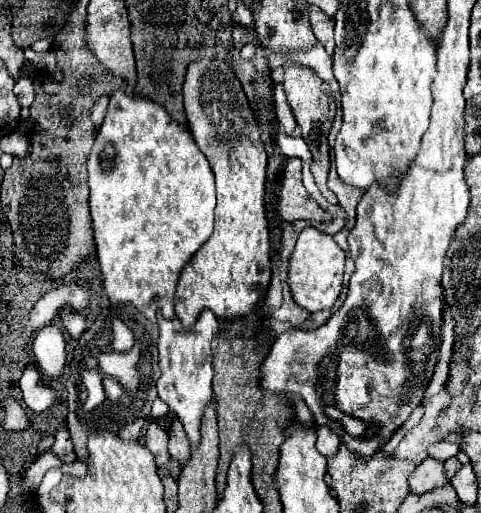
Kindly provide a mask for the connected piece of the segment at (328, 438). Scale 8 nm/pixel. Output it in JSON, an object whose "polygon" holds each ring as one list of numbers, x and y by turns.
{"polygon":[[316,427,316,433,318,433,318,451,326,457,336,455,336,451,340,447,338,435,334,435,328,427]]}

